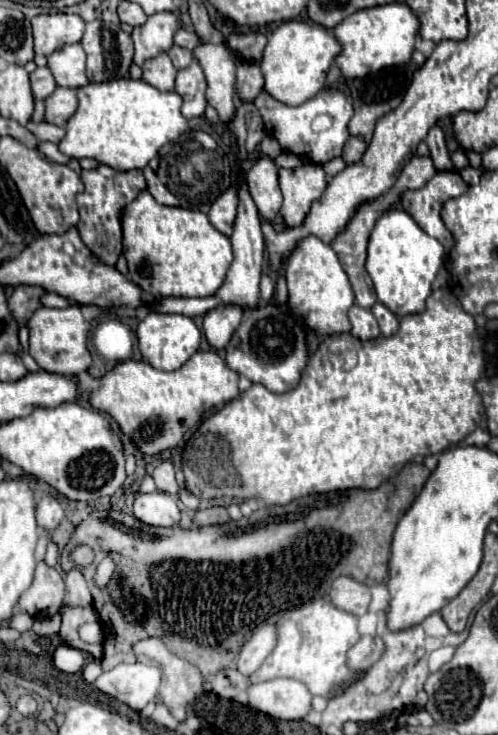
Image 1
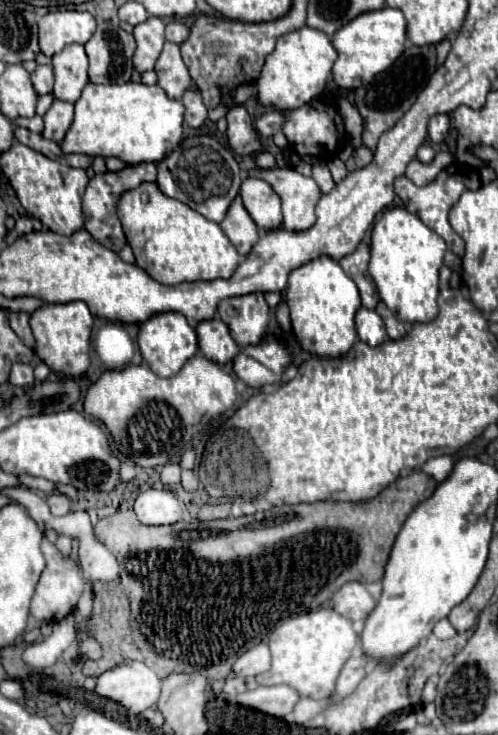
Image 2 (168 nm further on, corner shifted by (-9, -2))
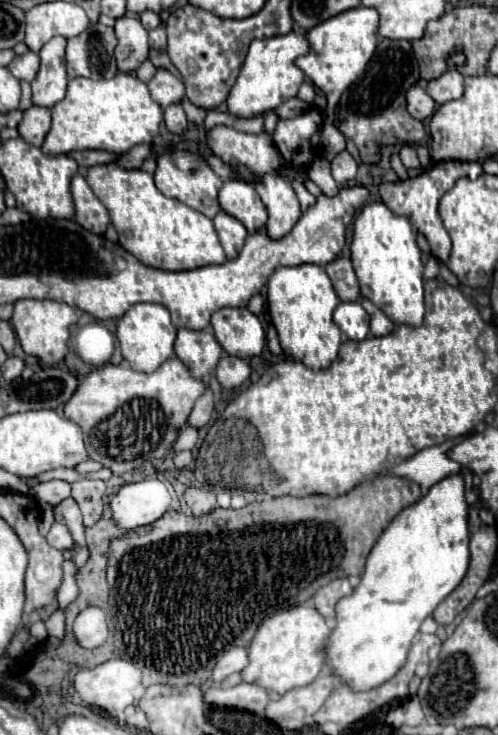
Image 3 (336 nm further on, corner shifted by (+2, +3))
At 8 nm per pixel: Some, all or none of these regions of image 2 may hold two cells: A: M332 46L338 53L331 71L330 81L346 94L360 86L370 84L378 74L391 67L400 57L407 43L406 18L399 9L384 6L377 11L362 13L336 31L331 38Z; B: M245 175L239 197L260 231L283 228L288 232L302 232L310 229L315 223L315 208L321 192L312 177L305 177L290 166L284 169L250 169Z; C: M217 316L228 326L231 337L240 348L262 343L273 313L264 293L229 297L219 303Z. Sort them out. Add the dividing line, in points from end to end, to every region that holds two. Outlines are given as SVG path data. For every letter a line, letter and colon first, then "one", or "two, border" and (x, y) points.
A: one
B: two, border (246, 177), (262, 178), (279, 198), (282, 216), (281, 227)
C: one

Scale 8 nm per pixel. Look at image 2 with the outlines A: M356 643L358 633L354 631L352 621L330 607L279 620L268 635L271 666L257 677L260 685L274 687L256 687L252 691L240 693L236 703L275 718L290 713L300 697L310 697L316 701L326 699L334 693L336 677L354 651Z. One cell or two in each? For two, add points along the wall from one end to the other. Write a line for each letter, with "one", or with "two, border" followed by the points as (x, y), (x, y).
A: two, border (274, 685), (284, 684), (290, 686), (300, 696)

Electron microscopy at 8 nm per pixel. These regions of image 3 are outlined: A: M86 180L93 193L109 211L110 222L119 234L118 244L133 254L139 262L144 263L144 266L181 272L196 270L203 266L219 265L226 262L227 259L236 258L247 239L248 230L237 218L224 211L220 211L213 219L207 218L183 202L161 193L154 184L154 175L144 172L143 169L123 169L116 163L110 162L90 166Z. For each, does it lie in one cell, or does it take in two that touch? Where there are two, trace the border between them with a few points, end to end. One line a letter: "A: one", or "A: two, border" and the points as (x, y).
A: two, border (212, 219), (218, 240), (228, 258)

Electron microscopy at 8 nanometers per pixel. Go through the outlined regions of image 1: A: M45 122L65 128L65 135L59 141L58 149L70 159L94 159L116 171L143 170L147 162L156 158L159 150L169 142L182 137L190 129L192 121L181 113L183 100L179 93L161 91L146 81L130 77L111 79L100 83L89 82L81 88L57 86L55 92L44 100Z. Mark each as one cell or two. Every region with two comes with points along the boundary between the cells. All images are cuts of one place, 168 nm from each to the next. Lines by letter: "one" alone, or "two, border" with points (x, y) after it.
A: two, border (78, 88), (76, 94), (78, 105), (66, 121), (64, 127)

